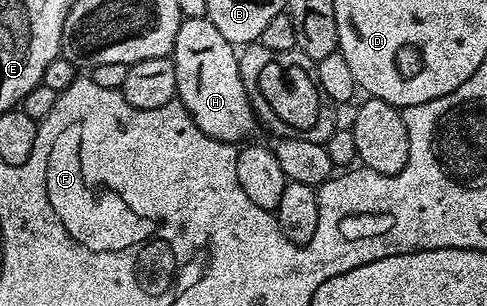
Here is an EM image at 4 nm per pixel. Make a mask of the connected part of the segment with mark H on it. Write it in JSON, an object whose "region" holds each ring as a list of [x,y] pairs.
{"region":[[[188,17],[177,31],[173,60],[177,71],[177,100],[187,108],[193,123],[218,141],[246,142],[255,129],[257,111],[245,91],[236,46],[231,45],[206,17]]]}

